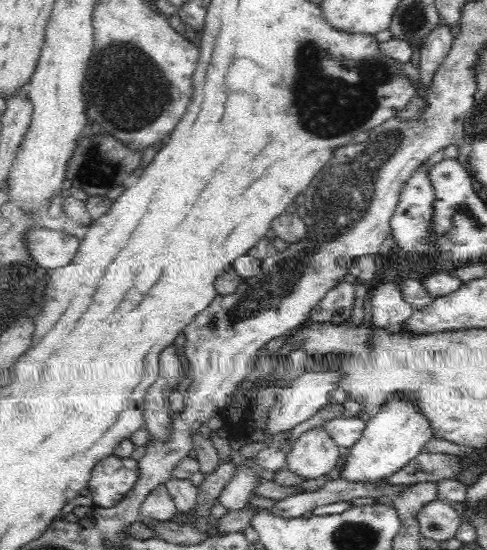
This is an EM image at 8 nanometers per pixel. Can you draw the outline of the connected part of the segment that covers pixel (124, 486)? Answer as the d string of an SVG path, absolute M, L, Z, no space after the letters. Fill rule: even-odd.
M111 455L101 459L92 469L87 488L94 506L111 508L133 487L138 478L136 458Z

